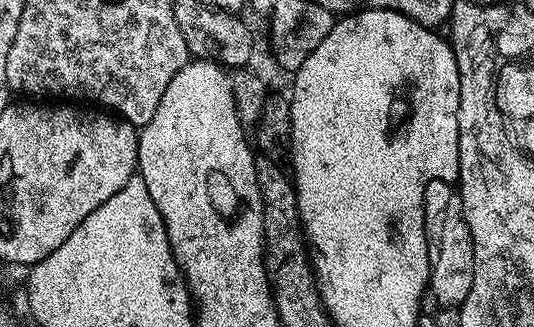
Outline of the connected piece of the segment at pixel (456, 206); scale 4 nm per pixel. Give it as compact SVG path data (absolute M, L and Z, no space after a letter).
M430 180L424 189L424 227L426 228L426 244L428 245L428 255L432 261L432 277L430 279L430 294L436 297L436 306L440 308L459 308L464 305L466 296L470 296L470 284L474 284L474 240L470 236L470 224L466 224L466 216L462 208L459 189L449 180Z

